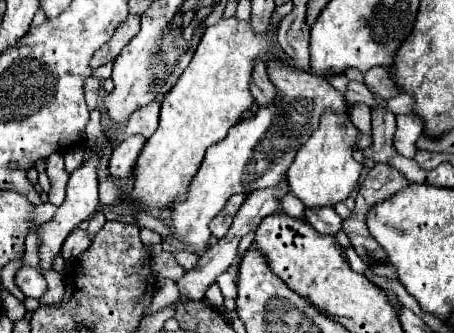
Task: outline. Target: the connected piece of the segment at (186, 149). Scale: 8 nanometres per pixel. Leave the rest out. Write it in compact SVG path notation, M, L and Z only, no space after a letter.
M236 16L222 18L210 26L188 68L182 72L174 88L164 96L160 110L160 126L146 140L138 164L134 168L134 190L130 202L140 208L166 208L176 198L184 198L192 176L198 172L204 154L210 146L222 142L232 126L236 126L244 112L254 104L250 92L250 78L256 60L280 60L286 62L282 48L272 40L272 32L278 30L278 22L270 18L268 30L256 34L250 20L238 20Z

